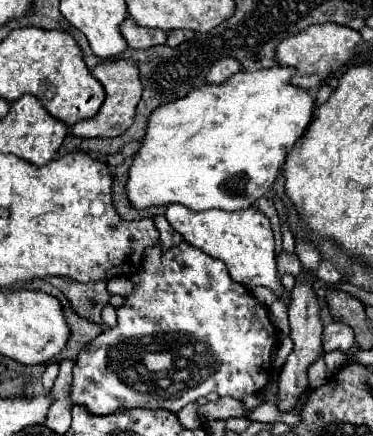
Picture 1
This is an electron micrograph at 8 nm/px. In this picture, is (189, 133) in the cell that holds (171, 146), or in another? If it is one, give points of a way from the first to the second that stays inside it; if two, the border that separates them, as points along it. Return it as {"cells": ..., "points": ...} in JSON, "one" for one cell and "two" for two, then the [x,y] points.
{"cells":"one","points":[[180,138]]}

